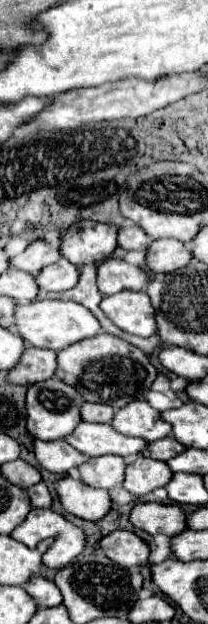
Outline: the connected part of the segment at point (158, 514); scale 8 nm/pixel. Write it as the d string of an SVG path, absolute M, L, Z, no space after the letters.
M137 503L129 515L129 521L143 529L149 535L165 533L165 535L177 535L185 525L185 513L177 505L161 505L161 503Z

